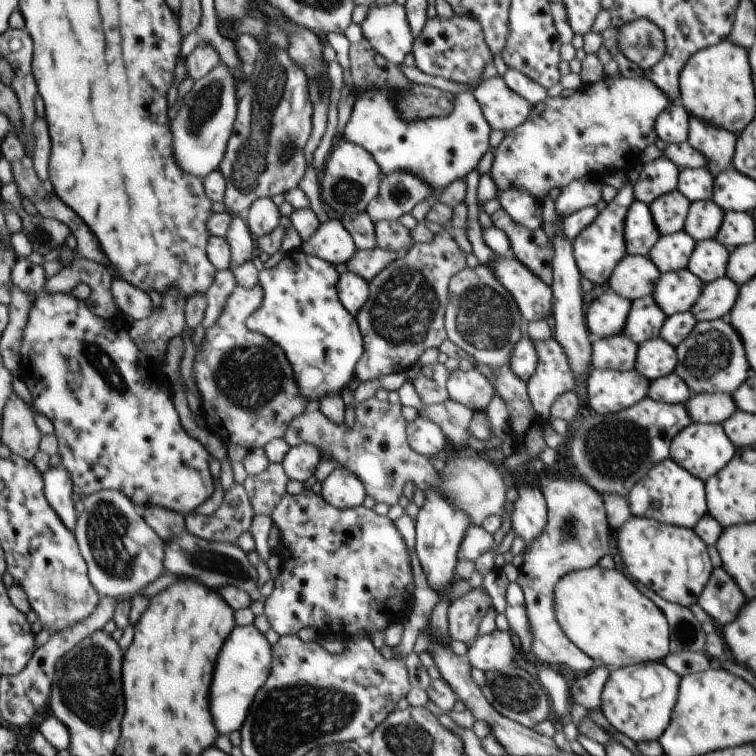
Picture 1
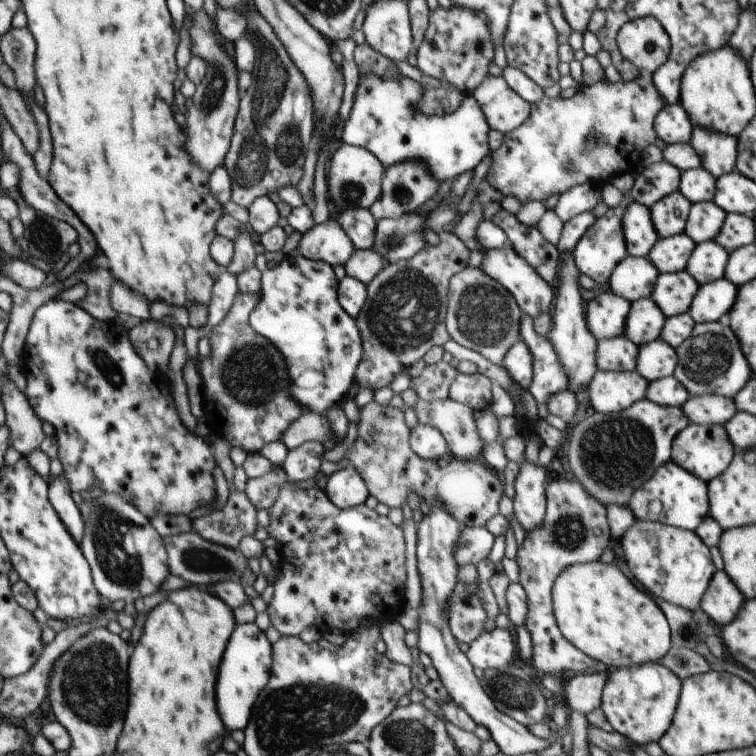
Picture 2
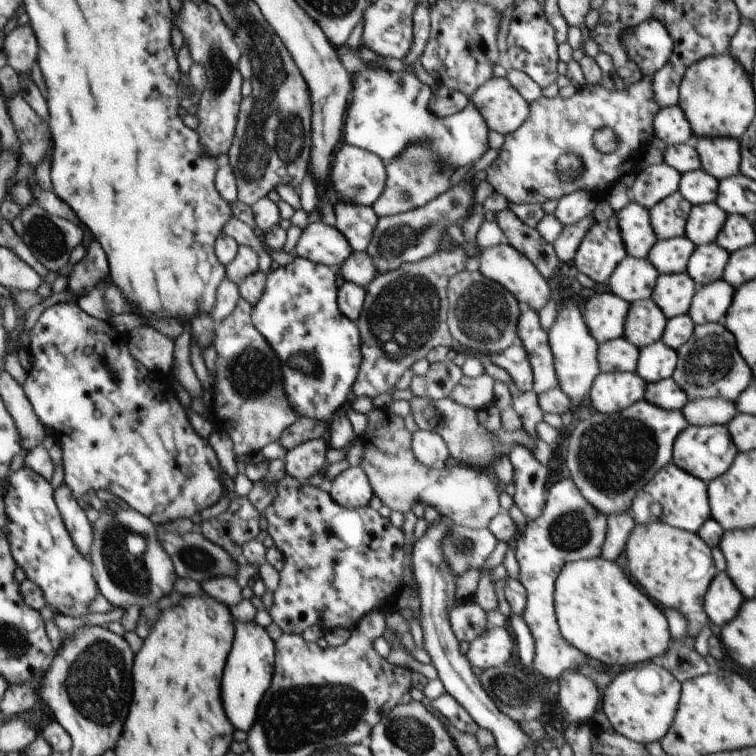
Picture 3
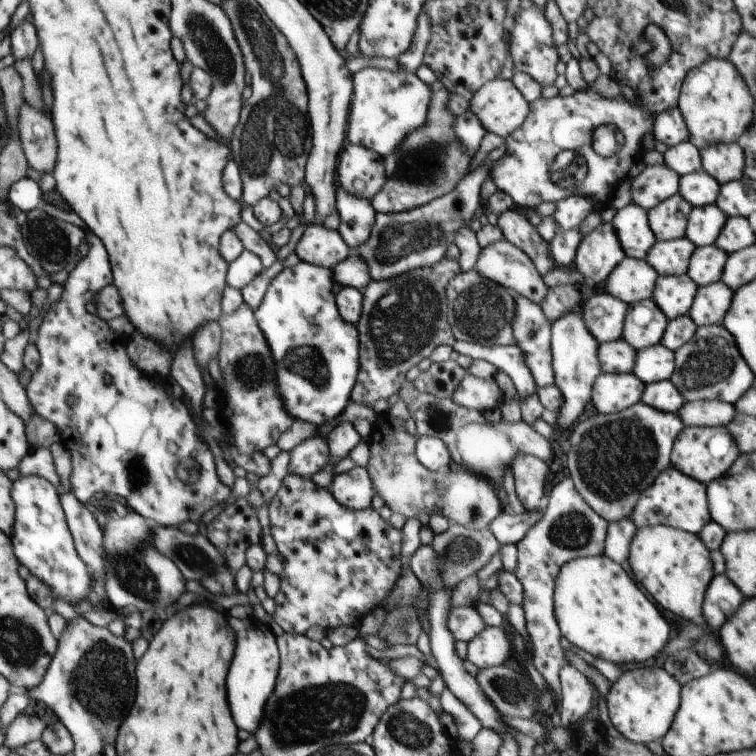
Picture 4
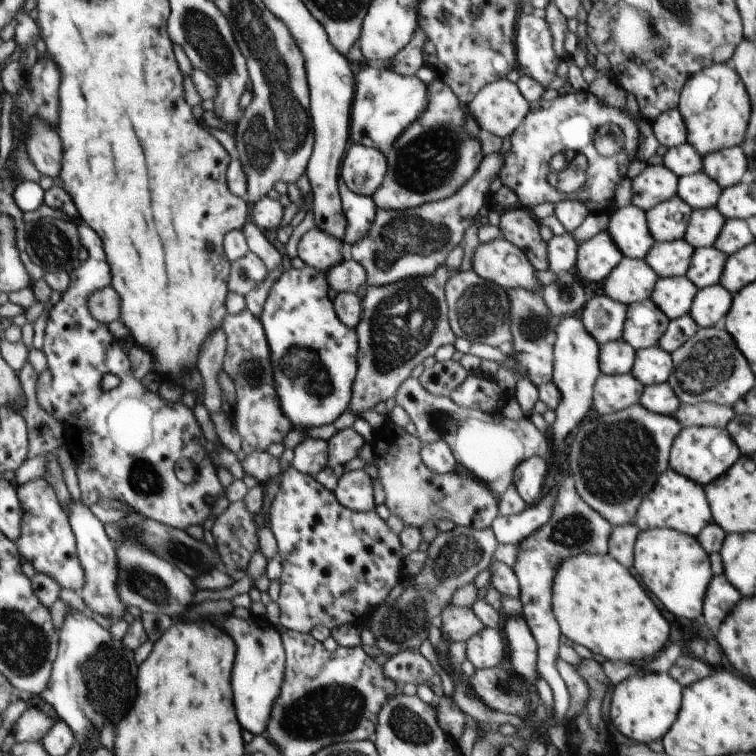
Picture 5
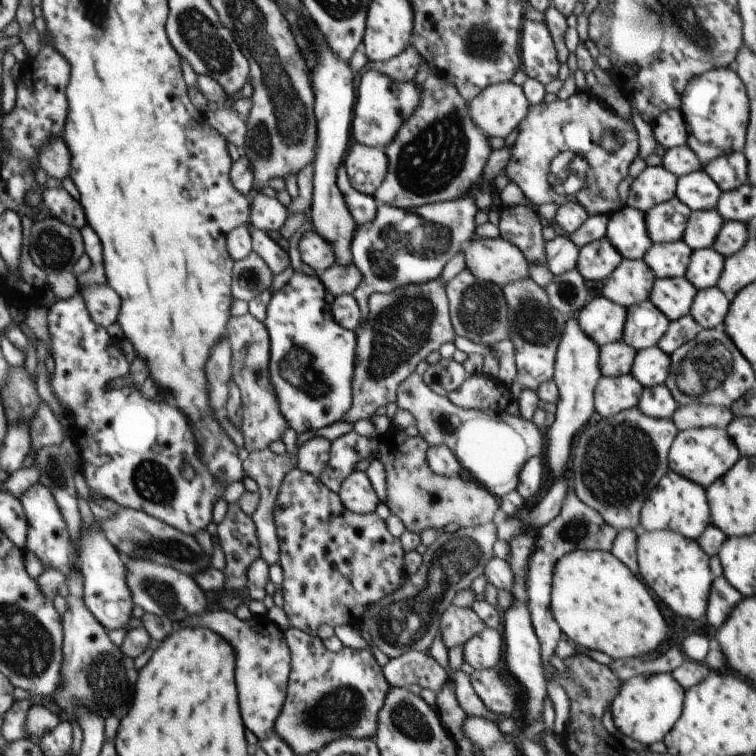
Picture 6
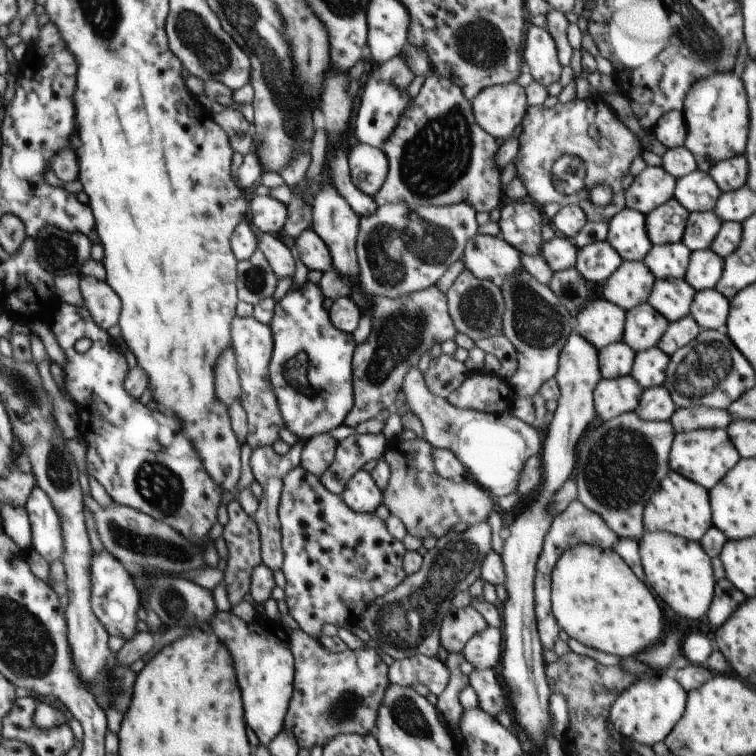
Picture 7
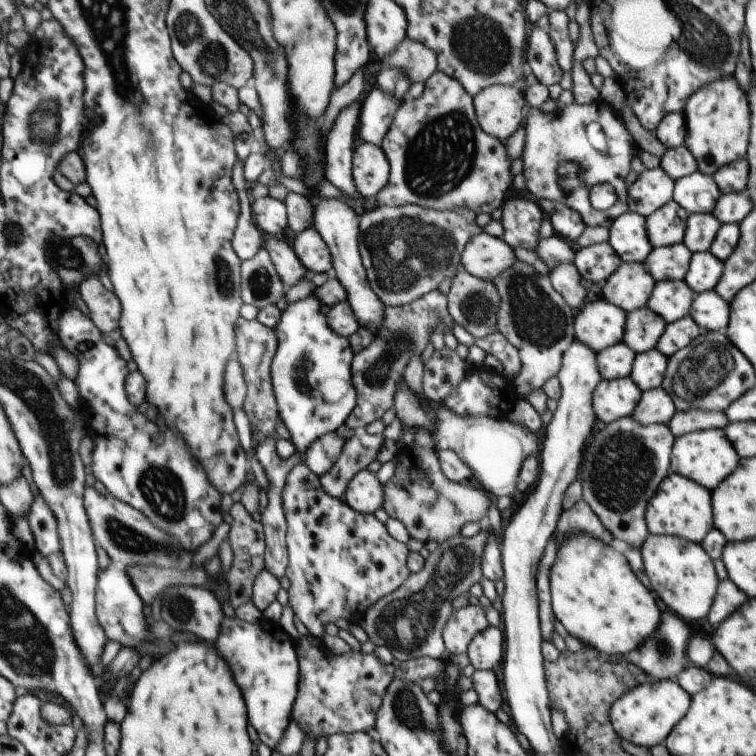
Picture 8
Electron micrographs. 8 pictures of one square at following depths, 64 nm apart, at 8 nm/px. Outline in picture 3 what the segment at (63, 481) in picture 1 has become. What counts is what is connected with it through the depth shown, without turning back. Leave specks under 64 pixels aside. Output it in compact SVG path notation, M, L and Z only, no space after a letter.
M66 483L55 490L55 500L58 501L59 510L63 514L67 528L70 529L71 536L74 537L75 544L78 545L83 556L91 560L93 558L91 546L95 544L93 522L89 522L85 510L77 504L74 492L71 492Z

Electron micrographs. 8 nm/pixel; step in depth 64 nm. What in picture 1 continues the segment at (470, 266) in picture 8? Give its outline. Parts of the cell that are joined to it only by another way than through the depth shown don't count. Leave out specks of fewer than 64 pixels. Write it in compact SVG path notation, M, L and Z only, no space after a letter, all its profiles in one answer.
M494 255L494 260L487 266L494 273L494 276L501 282L510 296L514 297L522 316L529 321L549 320L553 311L553 296L551 289L537 275L530 272L521 262L515 258L507 259Z

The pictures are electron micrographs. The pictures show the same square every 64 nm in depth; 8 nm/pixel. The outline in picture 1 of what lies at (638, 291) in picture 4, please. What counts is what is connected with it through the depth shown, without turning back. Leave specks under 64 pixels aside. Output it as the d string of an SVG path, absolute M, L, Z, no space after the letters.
M628 255L613 271L609 289L630 302L653 293L660 273L649 256Z

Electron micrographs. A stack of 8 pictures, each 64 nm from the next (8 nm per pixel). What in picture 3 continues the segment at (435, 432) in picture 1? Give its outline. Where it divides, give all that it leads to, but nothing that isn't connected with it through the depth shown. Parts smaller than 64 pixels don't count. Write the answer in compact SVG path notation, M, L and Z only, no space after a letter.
M416 430L414 433L414 453L419 464L424 464L427 468L441 470L450 462L445 442L434 432Z

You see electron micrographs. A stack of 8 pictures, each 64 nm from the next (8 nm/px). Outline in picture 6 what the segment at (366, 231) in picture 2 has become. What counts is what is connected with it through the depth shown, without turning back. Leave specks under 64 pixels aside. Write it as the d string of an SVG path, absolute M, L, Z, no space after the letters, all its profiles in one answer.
M343 159L339 162L337 170L335 170L336 185L343 197L345 206L349 210L349 214L355 222L355 226L361 226L365 222L371 222L376 213L376 202L372 195L364 195L357 192L347 178L345 166L343 166Z

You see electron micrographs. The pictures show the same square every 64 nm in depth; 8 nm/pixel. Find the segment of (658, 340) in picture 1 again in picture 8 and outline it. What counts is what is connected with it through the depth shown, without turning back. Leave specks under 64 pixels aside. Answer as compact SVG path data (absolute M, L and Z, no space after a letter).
M658 349L637 353L634 357L630 380L642 391L650 391L660 387L668 358Z

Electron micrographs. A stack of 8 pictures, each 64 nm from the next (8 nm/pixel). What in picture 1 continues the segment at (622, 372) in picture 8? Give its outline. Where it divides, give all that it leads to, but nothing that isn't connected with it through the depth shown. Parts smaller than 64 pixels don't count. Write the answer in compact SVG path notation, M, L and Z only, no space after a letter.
M622 333L597 340L593 344L595 369L629 371L635 368L638 345Z

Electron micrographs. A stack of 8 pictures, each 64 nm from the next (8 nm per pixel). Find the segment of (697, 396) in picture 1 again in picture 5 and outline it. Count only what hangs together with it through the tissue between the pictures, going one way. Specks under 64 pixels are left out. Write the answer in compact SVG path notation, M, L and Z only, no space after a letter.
M699 402L699 404L681 405L673 416L685 427L715 427L725 428L734 418L735 412L727 405L714 402Z

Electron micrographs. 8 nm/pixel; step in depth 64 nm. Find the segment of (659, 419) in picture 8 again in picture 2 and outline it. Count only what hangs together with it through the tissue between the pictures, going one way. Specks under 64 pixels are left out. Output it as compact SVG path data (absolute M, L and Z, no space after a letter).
M671 374L649 382L649 389L644 397L658 405L679 408L691 396L682 383Z

